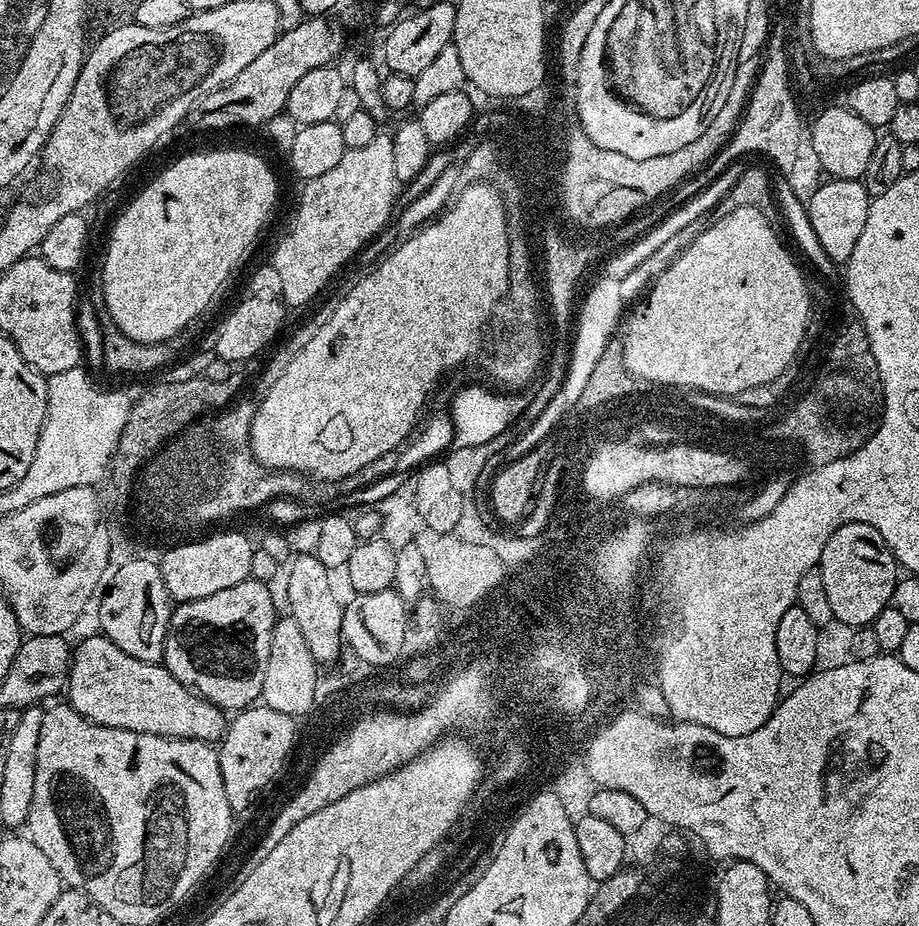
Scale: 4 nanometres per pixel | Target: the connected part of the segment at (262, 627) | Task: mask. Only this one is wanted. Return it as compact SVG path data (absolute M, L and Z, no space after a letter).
M249 578L238 582L238 586L218 590L218 594L206 594L206 598L177 603L172 609L172 621L168 623L162 661L164 667L178 678L178 682L219 708L243 710L255 705L264 690L266 662L270 662L270 642L278 619L276 600L268 588L271 587L265 581Z

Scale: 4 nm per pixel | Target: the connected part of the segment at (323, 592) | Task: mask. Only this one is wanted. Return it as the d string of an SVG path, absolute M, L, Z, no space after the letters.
M315 554L291 557L287 565L288 571L288 609L287 611L298 622L298 630L306 638L306 646L310 646L310 654L314 654L317 665L332 664L340 656L340 648L344 644L342 634L342 614L344 604L332 585L330 569Z

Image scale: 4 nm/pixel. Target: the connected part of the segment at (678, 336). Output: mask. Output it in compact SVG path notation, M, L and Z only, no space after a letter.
M753 208L734 210L734 214L719 217L713 222L710 230L702 233L670 267L655 279L651 287L647 289L642 302L637 303L632 309L637 308L632 313L631 311L627 313L629 316L624 324L622 340L628 346L628 364L631 364L636 372L640 372L640 375L650 376L652 379L676 380L676 383L693 384L695 390L713 393L723 398L735 397L742 390L762 386L774 380L776 372L788 363L788 358L792 356L793 349L796 348L797 340L800 340L801 329L804 326L806 297L800 282L800 277L804 275L804 272L801 266L799 267L792 261L791 254L780 245L780 240L772 228L775 227L770 221Z

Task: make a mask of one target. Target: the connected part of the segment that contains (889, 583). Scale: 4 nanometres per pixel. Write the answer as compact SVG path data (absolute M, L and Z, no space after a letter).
M862 522L838 526L822 550L818 567L830 598L833 621L841 620L849 624L849 629L855 630L871 625L872 620L891 605L892 591L898 579L898 565L882 534L878 534L874 526Z

